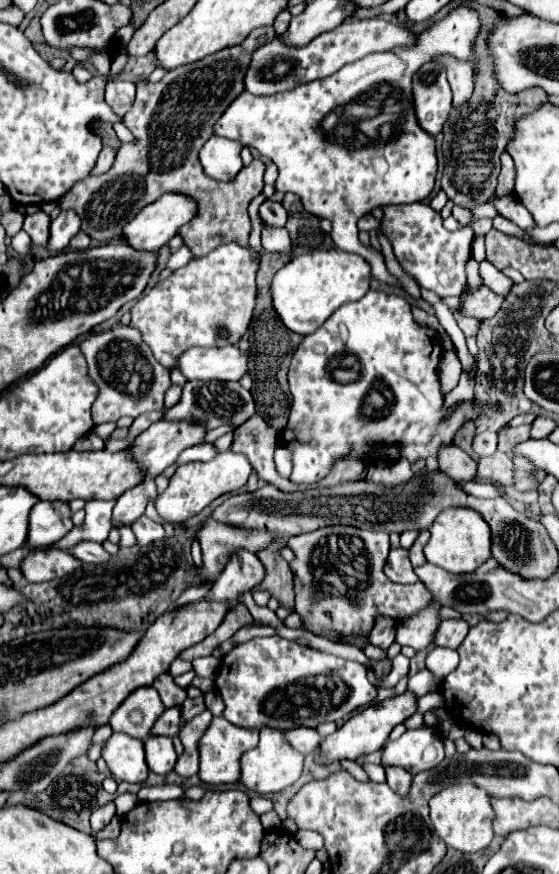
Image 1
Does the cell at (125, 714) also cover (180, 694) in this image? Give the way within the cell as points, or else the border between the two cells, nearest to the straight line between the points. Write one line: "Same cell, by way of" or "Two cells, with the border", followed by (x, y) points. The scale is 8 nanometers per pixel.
Two cells, with the border (153, 686), (156, 688), (156, 691), (158, 691), (158, 693), (160, 694), (162, 703), (164, 703), (164, 705), (167, 708)

